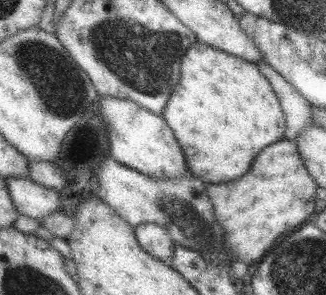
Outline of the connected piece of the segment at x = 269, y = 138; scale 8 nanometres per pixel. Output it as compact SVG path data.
M196 40L182 56L180 84L176 84L176 88L170 93L160 116L178 140L188 172L192 177L208 184L229 182L240 178L244 172L248 172L252 160L264 146L284 139L284 113L271 84L255 63L232 56Z

